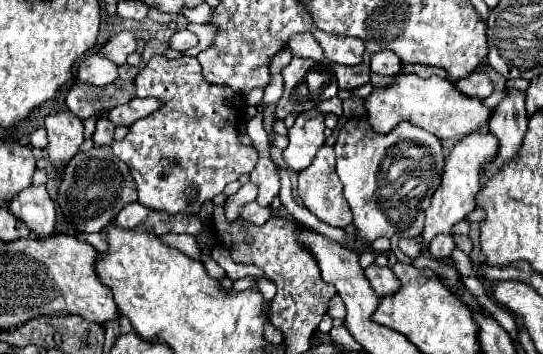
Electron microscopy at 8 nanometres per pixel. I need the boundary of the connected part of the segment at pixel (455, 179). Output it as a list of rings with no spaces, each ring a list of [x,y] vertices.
[[[489,132],[469,134],[453,146],[451,154],[445,160],[445,172],[443,172],[441,186],[433,194],[431,206],[425,210],[425,228],[421,232],[421,238],[423,238],[425,246],[437,234],[451,234],[451,228],[457,222],[465,220],[465,216],[471,210],[475,210],[475,196],[481,190],[479,172],[481,172],[481,166],[493,156],[493,152],[497,152],[497,138],[493,138],[493,134],[489,134]]]

